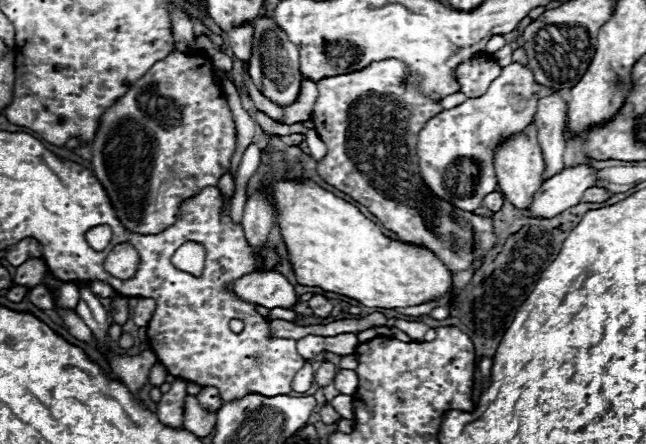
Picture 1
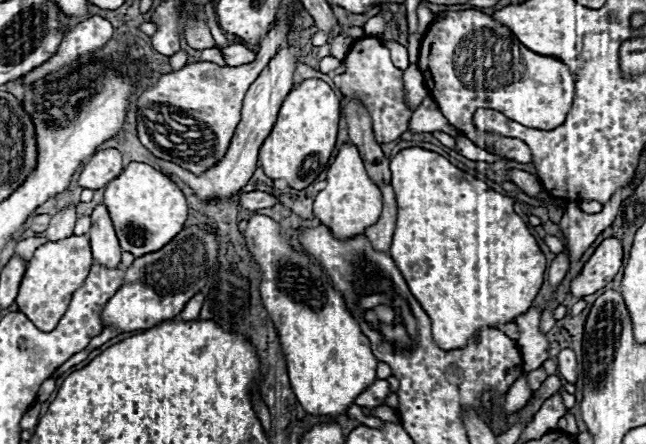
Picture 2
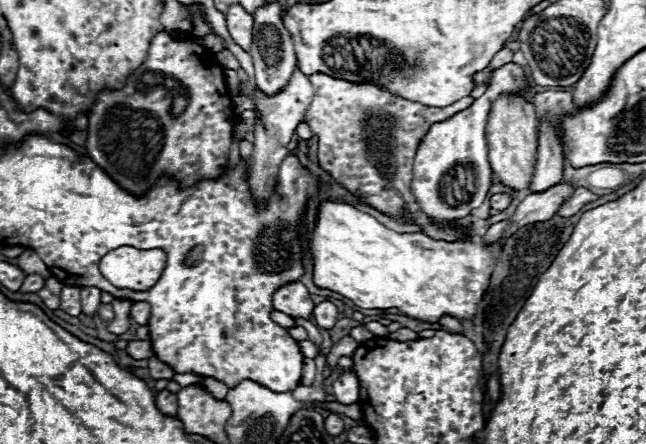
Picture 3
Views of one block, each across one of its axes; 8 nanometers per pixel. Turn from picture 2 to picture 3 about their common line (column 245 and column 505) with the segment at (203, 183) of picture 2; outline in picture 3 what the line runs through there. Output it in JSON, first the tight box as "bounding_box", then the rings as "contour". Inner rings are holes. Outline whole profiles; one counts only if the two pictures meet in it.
{"bounding_box":[486,98,538,192],"contour":[[[500,98],[494,104],[490,122],[486,126],[488,140],[488,162],[504,186],[510,186],[514,192],[530,188],[530,180],[536,166],[538,150],[538,122],[534,106],[524,98]]]}

